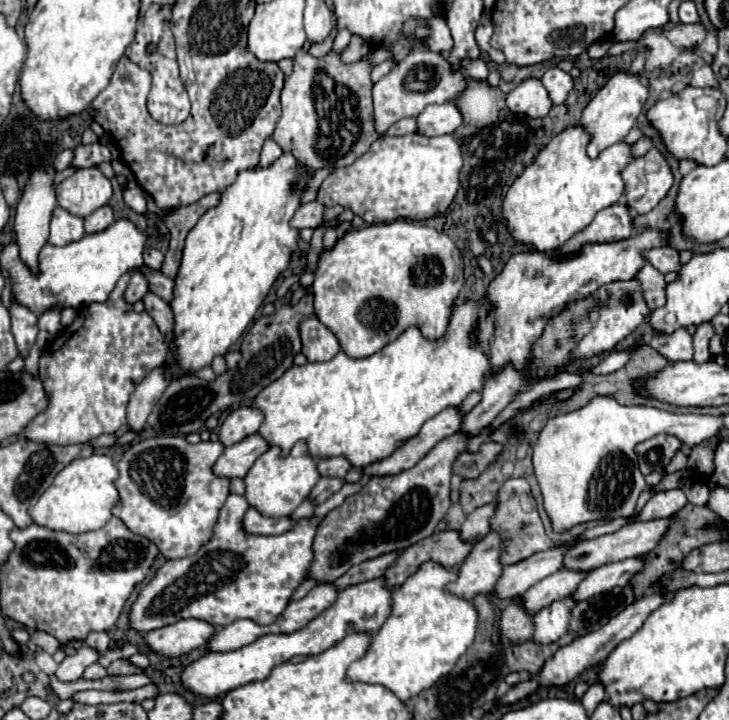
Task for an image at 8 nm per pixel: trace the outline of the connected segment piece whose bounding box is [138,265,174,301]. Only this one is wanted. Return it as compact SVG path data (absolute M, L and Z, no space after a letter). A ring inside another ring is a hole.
M142 265L138 271L148 279L148 285L150 285L150 291L152 293L160 295L164 301L170 301L172 299L172 289L174 289L174 281L172 279L168 279L160 271L154 271L154 269L146 267L146 265Z

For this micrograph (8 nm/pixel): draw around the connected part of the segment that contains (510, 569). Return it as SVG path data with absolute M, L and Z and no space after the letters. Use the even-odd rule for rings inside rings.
M558 545L548 551L536 553L516 565L504 567L504 575L500 575L500 583L496 583L490 595L498 599L514 599L516 595L524 595L528 587L560 571L566 551L568 551L566 545Z

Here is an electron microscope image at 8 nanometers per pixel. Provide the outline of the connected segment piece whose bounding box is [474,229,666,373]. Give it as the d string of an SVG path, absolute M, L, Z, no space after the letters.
M648 229L648 231L632 235L630 239L624 239L624 241L586 245L574 257L570 257L570 255L556 257L554 253L538 253L538 251L512 255L508 259L506 267L502 269L502 273L488 285L486 301L490 303L490 311L474 329L474 347L488 355L490 365L492 365L490 373L498 373L506 365L512 365L516 371L526 373L530 367L530 359L532 359L532 343L540 337L540 331L544 331L544 327L548 325L548 319L552 315L558 315L570 301L592 295L592 291L596 291L596 287L602 287L602 285L608 285L614 281L630 281L638 273L638 269L646 263L642 259L642 251L660 247L660 245L666 245L666 235L662 231Z

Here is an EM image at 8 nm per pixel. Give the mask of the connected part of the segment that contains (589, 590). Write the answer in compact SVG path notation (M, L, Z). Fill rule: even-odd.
M638 557L616 561L616 563L606 563L588 573L588 579L584 579L584 583L580 583L580 587L576 587L576 591L572 591L572 599L576 599L576 603L578 603L584 599L590 599L592 595L610 591L616 585L624 587L624 585L628 585L628 581L634 573L642 571L642 567L644 567L644 563Z

